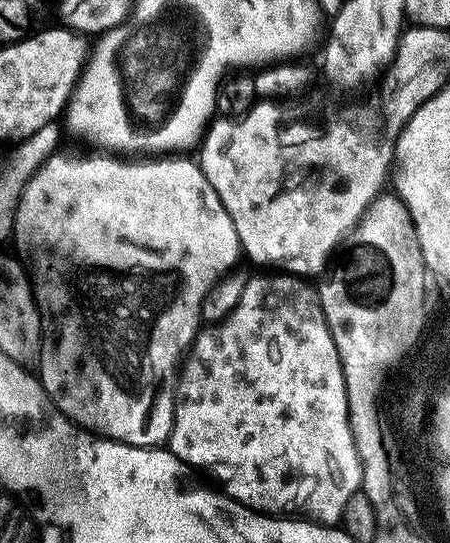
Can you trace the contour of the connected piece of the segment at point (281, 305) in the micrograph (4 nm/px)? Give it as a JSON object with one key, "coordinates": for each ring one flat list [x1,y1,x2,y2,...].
{"coordinates":[[273,271,270,277,253,277,242,287,241,299,233,315,225,323,225,330,222,331,221,338,217,341,217,350,213,353,213,362,209,365,209,374,206,375,197,398,186,405,176,406,173,434,169,436,167,445,179,460,194,470,206,469,207,472,214,473,219,480,229,481,229,496,246,505,248,509,256,509,259,513,270,515,296,515,301,519,333,527,342,520,348,500,361,489,361,460,349,426,345,372,341,366,339,351,327,327,318,290,309,285,312,284,300,275]]}

